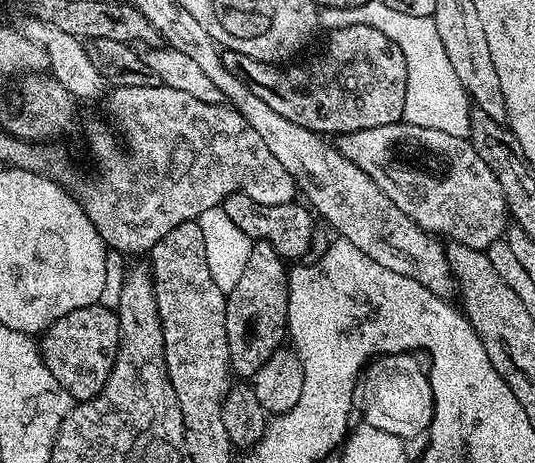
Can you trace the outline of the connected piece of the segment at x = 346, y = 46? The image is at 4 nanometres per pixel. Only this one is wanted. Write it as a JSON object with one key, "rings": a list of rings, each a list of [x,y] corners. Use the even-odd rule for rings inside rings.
{"rings":[[[363,24],[335,28],[329,36],[330,41],[327,42],[326,49],[307,64],[294,62],[289,66],[279,66],[264,60],[248,58],[248,54],[229,50],[223,51],[222,61],[228,70],[232,70],[232,74],[245,80],[252,94],[256,94],[263,102],[268,102],[268,106],[272,106],[276,114],[288,118],[288,122],[296,122],[313,132],[341,134],[399,123],[405,114],[406,66],[404,54],[397,45],[380,30]]]}

